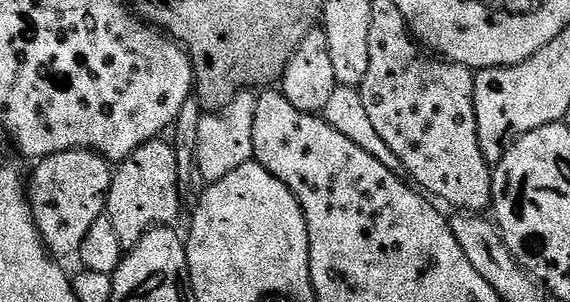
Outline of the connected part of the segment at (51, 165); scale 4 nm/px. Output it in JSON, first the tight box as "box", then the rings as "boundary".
{"box":[27,150,114,260],"boundary":[[[67,150],[41,158],[35,163],[36,171],[27,179],[28,207],[32,210],[32,222],[38,228],[40,238],[48,247],[48,253],[65,260],[77,253],[86,240],[86,232],[94,220],[105,217],[108,193],[114,173],[107,158],[95,150]]]}

